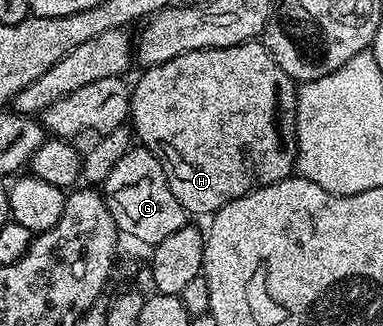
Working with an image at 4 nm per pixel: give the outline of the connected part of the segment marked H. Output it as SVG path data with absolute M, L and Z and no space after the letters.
M247 40L239 46L227 46L226 48L204 48L203 50L195 50L187 54L179 54L175 58L171 58L162 64L156 64L154 68L145 68L142 76L138 78L137 85L134 83L131 88L131 99L129 101L129 114L131 117L131 128L135 133L136 139L139 141L140 147L146 148L148 152L163 166L163 170L167 174L167 182L171 186L171 194L175 194L175 198L185 207L186 213L193 214L198 212L199 215L208 217L210 214L219 211L223 206L227 206L227 202L231 202L235 198L239 198L248 192L254 192L257 188L262 188L268 184L274 184L280 180L284 180L286 176L294 171L295 161L297 159L297 126L295 123L295 81L286 74L279 66L279 62L275 62L275 58L269 53L264 43L257 40Z

